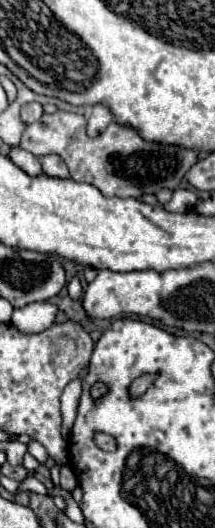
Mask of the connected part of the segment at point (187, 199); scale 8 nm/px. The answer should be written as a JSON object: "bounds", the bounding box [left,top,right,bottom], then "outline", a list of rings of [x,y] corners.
{"bounds":[161,189,197,213],"outline":[[[175,189],[173,191],[173,197],[169,203],[161,205],[163,209],[167,211],[175,211],[175,213],[187,213],[187,211],[193,211],[193,207],[197,205],[197,193],[195,191],[189,191],[189,189]]]}

